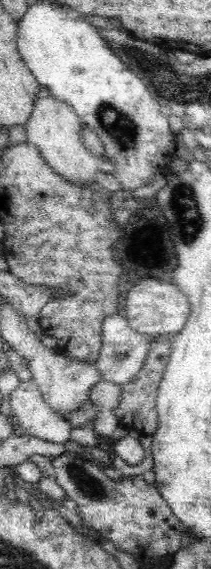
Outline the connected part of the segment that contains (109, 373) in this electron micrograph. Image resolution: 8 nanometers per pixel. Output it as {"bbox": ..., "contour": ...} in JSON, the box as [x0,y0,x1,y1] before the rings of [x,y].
{"bbox":[95,314,151,385],"contour":[[[118,314],[107,316],[101,326],[101,349],[95,365],[101,378],[115,385],[123,385],[133,381],[144,364],[151,337],[130,328],[127,318]]]}

